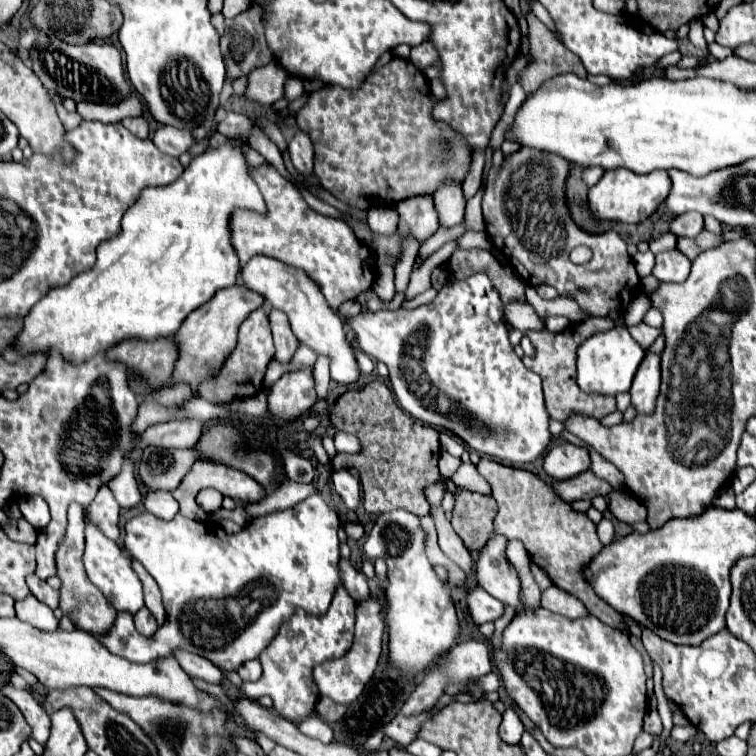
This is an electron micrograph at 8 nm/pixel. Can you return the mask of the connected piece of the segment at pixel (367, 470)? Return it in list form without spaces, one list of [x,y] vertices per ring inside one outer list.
[[[371,381],[361,389],[345,391],[329,409],[329,421],[335,431],[351,433],[361,441],[359,453],[337,453],[333,457],[333,469],[355,469],[359,473],[363,485],[363,507],[369,513],[387,513],[395,509],[407,509],[417,517],[429,513],[425,487],[441,483],[443,479],[437,467],[441,443],[435,427],[407,415],[381,381]]]

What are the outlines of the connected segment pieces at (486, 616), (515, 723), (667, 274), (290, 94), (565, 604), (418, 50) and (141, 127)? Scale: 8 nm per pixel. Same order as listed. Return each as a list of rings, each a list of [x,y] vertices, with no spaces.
[[[473,587],[467,591],[467,603],[471,609],[473,621],[479,625],[499,619],[505,611],[505,605],[495,597],[491,597],[487,591],[483,591],[481,587]]]
[[[507,709],[503,713],[503,723],[499,727],[501,739],[507,743],[519,743],[521,733],[523,733],[523,723],[521,723],[519,715],[515,713],[515,709]]]
[[[671,249],[671,251],[657,253],[653,275],[663,283],[667,283],[667,281],[681,283],[687,279],[689,269],[691,269],[691,261],[685,255],[681,255],[681,251]]]
[[[289,77],[289,79],[285,81],[285,99],[287,99],[287,101],[295,101],[295,99],[299,99],[303,93],[305,93],[305,89],[303,89],[301,79]]]
[[[555,585],[543,591],[543,595],[541,595],[541,607],[551,609],[553,613],[561,613],[561,615],[565,615],[569,619],[585,617],[589,613],[587,607],[583,607],[583,603],[577,597],[569,595],[567,591],[563,591],[563,589],[555,587]]]
[[[427,41],[427,43],[421,43],[419,47],[413,47],[411,49],[411,55],[409,55],[409,61],[419,67],[419,71],[423,71],[425,67],[433,65],[437,61],[437,51],[435,47]]]
[[[139,117],[139,119],[123,119],[121,121],[125,129],[129,129],[133,135],[145,139],[149,137],[149,125],[147,125],[147,119],[145,117]]]

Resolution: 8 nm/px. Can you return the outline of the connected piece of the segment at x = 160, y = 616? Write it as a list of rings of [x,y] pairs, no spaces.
[[[131,559],[131,567],[133,567],[133,571],[137,573],[137,577],[139,577],[141,583],[143,583],[143,591],[145,591],[145,607],[155,615],[157,623],[163,625],[163,621],[165,621],[165,609],[163,609],[161,593],[159,593],[159,587],[157,587],[155,579],[147,573],[147,569],[141,567],[141,563],[139,563],[137,559]]]

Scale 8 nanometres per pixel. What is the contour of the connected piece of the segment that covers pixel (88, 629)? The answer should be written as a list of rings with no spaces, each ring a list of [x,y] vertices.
[[[73,503],[69,507],[69,515],[67,515],[67,531],[63,535],[63,539],[59,541],[57,553],[55,553],[55,567],[57,567],[57,577],[61,579],[61,589],[59,589],[59,609],[69,615],[69,619],[73,621],[73,625],[85,633],[91,635],[107,635],[107,631],[111,631],[111,623],[115,623],[115,609],[107,603],[107,599],[97,591],[97,587],[87,579],[85,567],[83,567],[83,547],[85,547],[85,523],[83,523],[83,507]]]

